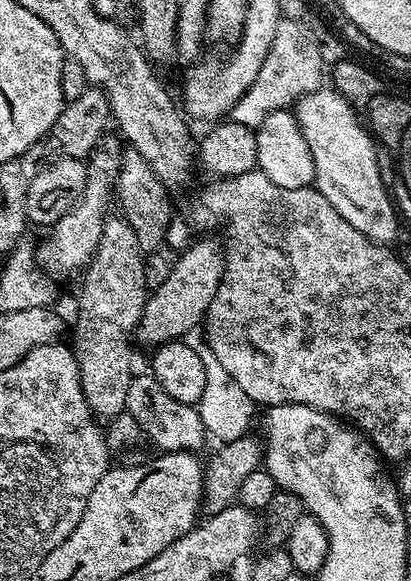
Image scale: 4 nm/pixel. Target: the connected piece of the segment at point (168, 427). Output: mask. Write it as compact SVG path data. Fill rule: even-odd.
M149 373L135 374L128 386L128 397L125 414L131 415L136 421L139 432L146 435L158 446L157 450L162 453L172 451L188 451L191 453L201 452L201 447L208 442L208 434L198 416L197 406L189 403L176 401L176 397L168 397L164 389L160 389L154 376Z

